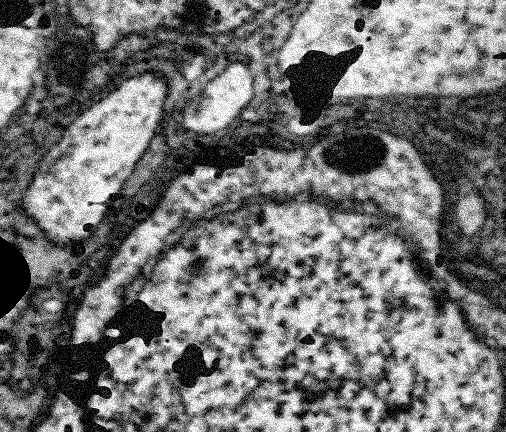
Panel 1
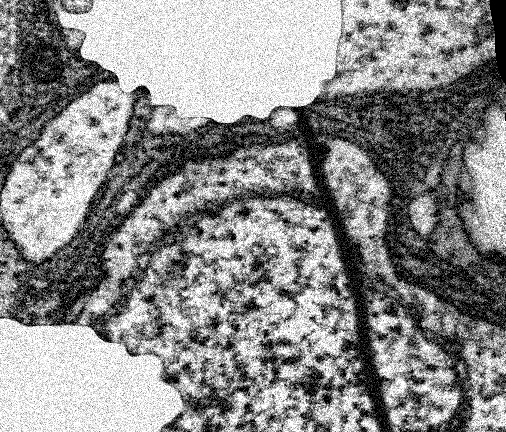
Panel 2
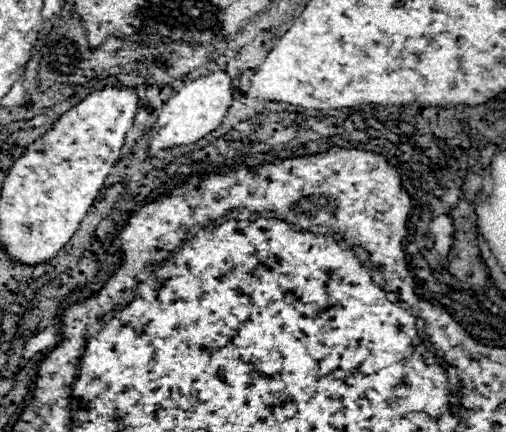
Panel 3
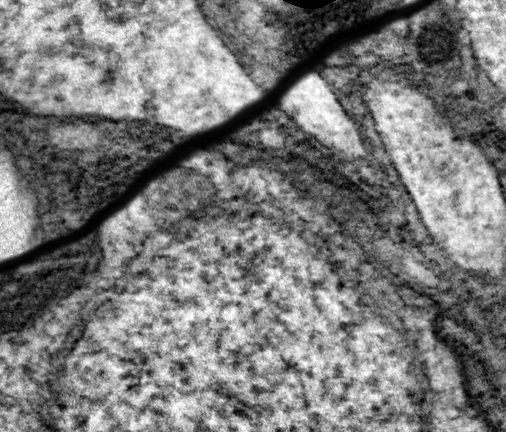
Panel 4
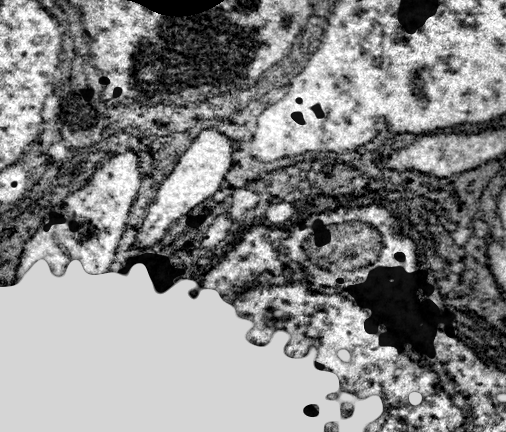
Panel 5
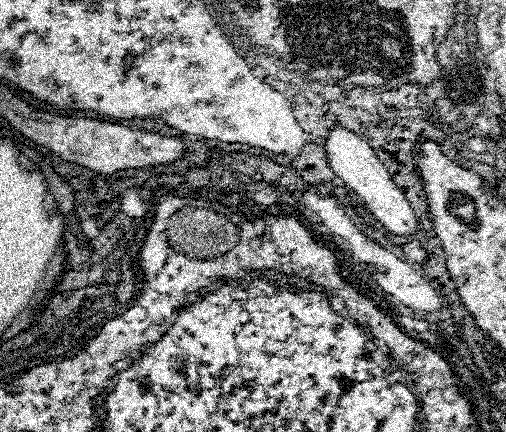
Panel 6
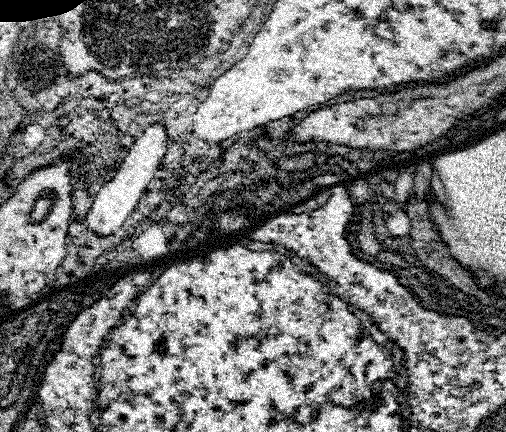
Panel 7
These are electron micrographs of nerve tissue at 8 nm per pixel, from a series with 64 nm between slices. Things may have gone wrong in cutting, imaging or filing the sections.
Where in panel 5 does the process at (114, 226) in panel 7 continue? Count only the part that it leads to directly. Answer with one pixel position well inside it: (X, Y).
(199, 175)

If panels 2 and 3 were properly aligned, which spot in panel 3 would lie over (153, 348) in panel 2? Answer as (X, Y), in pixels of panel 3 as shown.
(140, 348)

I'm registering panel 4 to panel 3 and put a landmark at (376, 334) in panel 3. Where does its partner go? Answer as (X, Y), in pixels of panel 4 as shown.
(122, 321)

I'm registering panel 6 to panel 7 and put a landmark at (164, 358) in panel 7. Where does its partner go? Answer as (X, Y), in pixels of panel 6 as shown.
(343, 397)

